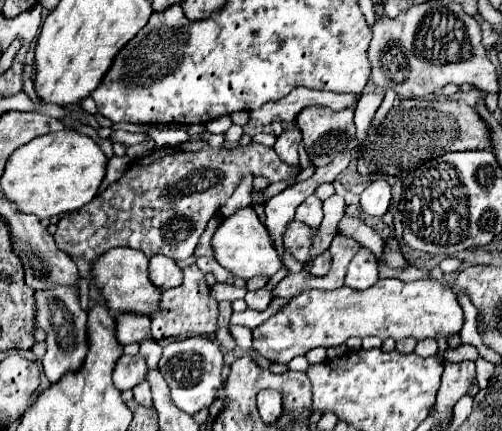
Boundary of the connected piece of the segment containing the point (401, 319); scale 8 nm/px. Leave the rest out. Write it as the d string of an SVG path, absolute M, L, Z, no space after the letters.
M379 279L373 287L365 291L355 291L351 287L339 287L335 291L321 291L321 289L307 289L301 295L293 297L287 305L283 305L273 317L269 317L265 323L253 329L253 347L259 351L265 359L273 363L289 363L297 355L305 355L313 347L337 347L345 343L349 337L369 337L375 335L379 339L393 337L395 341L405 339L405 337L415 337L417 341L435 337L437 333L441 335L451 335L461 331L463 325L463 309L457 301L457 295L441 285L439 281L431 279L421 279L413 283L405 283L399 279Z

